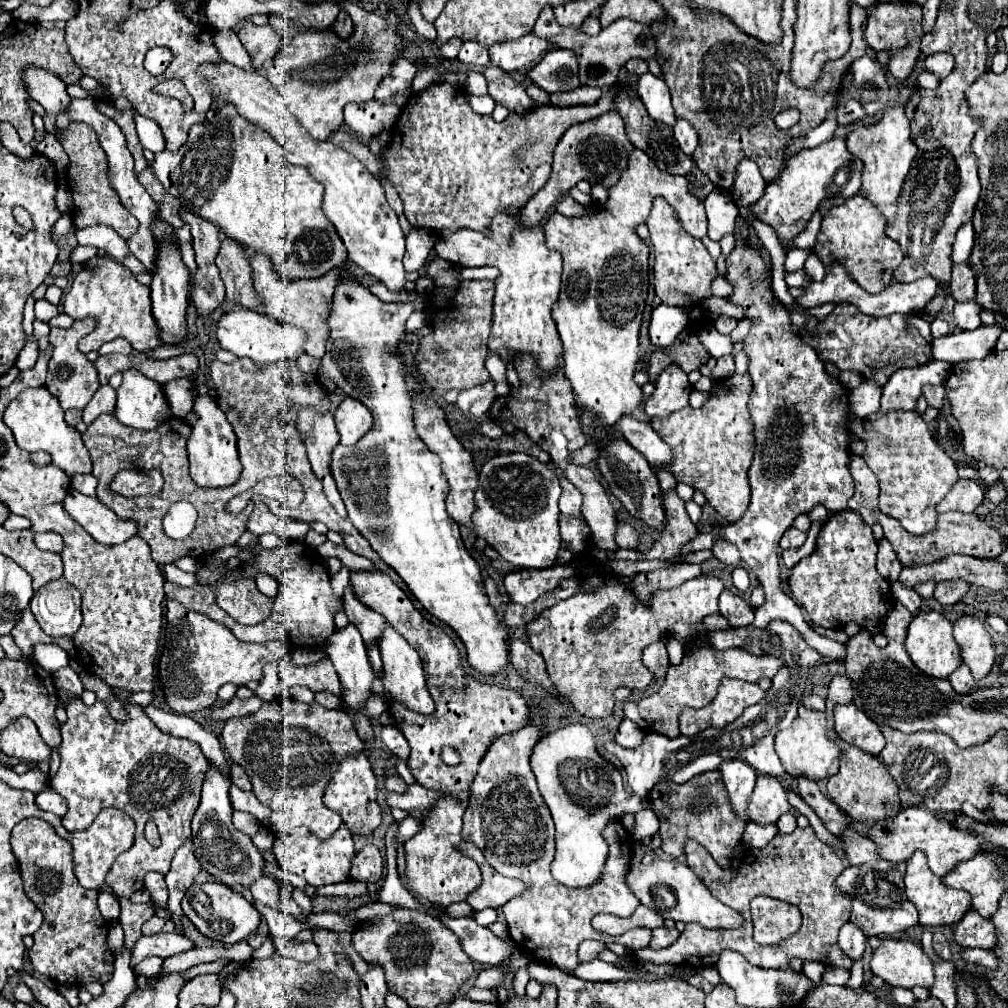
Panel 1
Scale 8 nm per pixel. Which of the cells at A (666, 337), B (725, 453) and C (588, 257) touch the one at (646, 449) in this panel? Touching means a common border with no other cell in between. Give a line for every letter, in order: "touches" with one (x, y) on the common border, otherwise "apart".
A: apart
B: touches (665, 442)
C: touches (622, 416)

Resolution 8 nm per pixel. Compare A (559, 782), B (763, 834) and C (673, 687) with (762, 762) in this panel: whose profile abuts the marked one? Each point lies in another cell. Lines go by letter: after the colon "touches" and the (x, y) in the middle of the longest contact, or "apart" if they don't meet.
A: touches (638, 796)
B: apart
C: touches (662, 734)

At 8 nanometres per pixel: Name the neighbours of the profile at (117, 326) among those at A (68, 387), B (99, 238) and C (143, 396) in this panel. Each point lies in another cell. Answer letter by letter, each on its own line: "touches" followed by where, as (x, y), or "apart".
A: touches (86, 334)
B: touches (121, 263)
C: apart

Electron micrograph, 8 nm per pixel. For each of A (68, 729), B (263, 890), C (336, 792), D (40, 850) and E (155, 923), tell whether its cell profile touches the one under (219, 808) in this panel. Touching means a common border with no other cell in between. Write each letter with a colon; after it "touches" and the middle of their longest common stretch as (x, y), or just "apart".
A: touches (199, 799)
B: touches (252, 882)
C: apart
D: apart
E: apart

